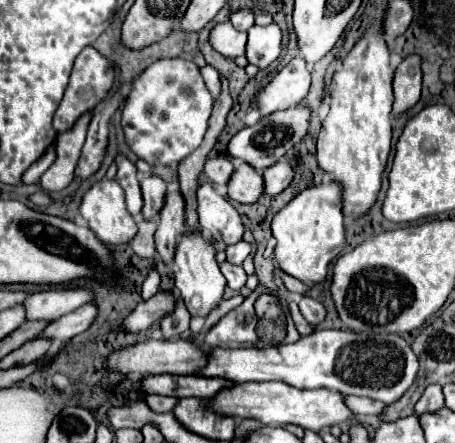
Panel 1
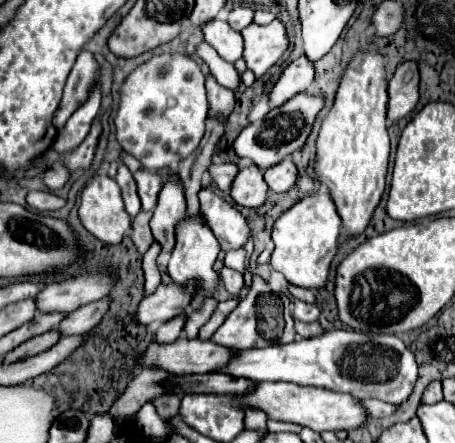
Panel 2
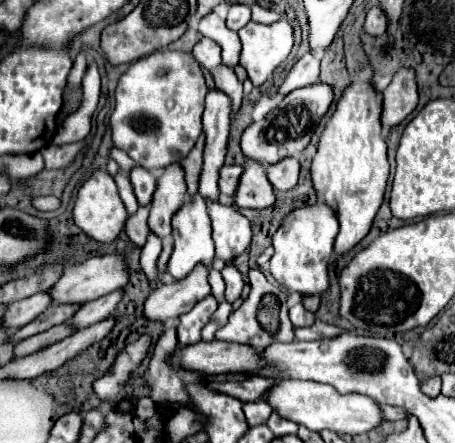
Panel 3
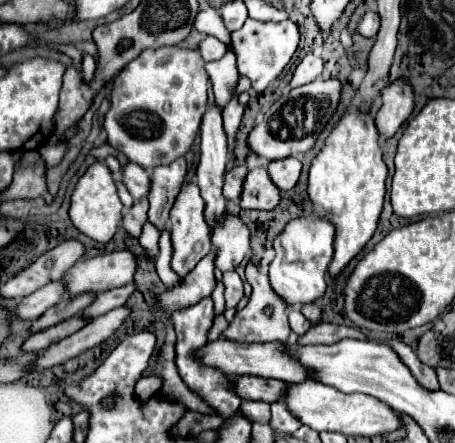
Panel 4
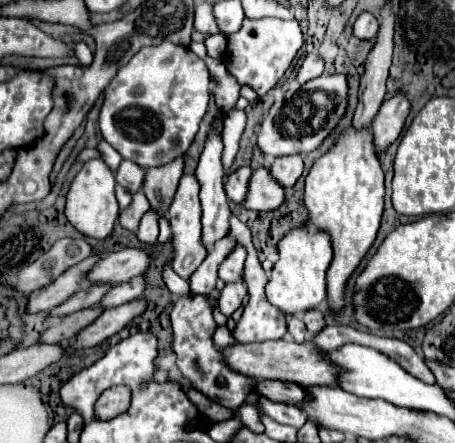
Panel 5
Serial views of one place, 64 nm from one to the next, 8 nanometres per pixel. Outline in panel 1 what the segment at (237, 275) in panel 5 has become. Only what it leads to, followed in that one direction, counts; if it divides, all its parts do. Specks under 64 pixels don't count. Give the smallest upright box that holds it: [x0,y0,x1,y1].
[198,182,244,246]

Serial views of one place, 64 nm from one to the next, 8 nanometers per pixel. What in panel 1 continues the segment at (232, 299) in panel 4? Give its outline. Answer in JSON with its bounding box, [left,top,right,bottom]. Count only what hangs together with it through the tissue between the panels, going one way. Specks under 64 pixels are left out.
[220,262,246,290]

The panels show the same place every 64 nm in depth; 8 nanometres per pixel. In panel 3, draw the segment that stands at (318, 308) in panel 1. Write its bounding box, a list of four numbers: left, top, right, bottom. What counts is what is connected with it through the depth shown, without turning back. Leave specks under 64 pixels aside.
[290,302,314,328]

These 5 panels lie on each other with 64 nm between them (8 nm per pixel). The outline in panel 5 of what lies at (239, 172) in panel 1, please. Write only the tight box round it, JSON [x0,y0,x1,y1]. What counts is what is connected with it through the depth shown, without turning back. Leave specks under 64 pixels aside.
[244,168,286,212]

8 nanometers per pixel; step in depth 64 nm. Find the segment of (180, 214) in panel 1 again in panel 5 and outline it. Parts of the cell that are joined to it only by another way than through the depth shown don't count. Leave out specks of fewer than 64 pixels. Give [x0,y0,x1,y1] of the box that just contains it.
[144,158,184,214]

